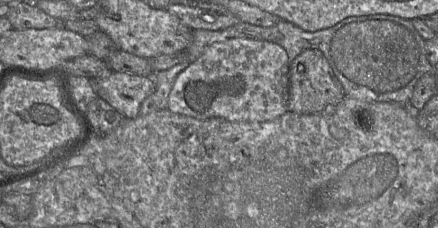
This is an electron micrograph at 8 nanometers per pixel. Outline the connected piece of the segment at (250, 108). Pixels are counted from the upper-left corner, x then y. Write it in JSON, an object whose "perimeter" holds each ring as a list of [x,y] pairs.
{"perimeter":[[[229,39],[210,45],[175,79],[168,109],[206,120],[269,122],[288,112],[290,62],[279,45],[256,39]]]}

